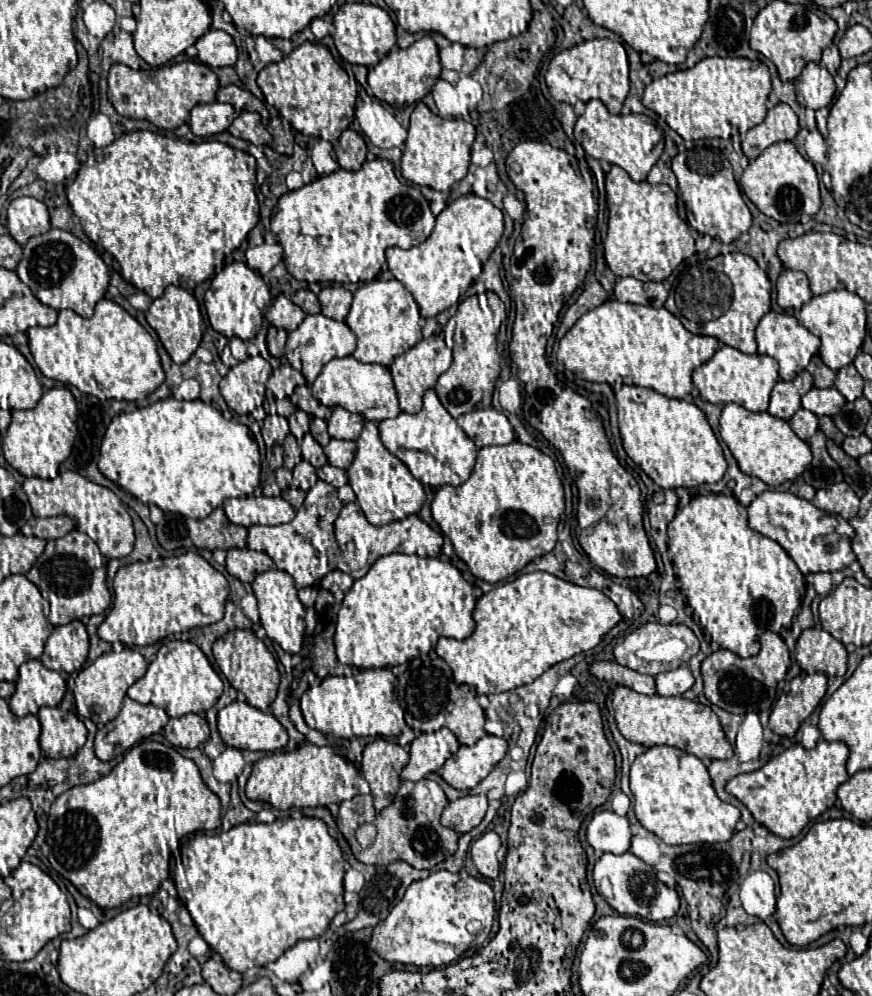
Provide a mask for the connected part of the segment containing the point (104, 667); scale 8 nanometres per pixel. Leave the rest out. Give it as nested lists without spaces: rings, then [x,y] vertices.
[[[123,649],[121,653],[109,651],[103,653],[97,661],[93,661],[89,667],[81,669],[79,675],[75,677],[75,705],[81,717],[91,719],[95,725],[105,725],[111,719],[117,717],[119,709],[121,709],[121,701],[127,693],[127,689],[139,681],[147,671],[147,661],[143,659],[141,653],[137,653],[135,649]]]

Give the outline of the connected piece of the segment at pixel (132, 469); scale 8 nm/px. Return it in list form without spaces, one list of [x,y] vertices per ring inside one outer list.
[[[169,397],[145,409],[113,417],[101,443],[99,471],[147,505],[157,505],[163,511],[191,519],[205,519],[213,509],[221,507],[225,499],[247,497],[260,486],[261,455],[247,425],[223,419],[215,407],[201,399],[177,401]]]

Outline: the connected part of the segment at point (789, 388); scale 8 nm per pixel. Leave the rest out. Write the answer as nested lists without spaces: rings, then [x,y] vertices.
[[[801,371],[793,381],[779,381],[771,391],[769,413],[773,417],[789,421],[795,411],[801,409],[801,397],[813,387],[813,379],[807,371]]]

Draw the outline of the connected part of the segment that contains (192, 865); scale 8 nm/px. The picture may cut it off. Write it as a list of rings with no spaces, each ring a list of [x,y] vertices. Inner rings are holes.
[[[301,817],[301,819],[287,819],[281,823],[241,823],[233,829],[229,829],[227,833],[219,833],[219,835],[205,835],[205,833],[197,833],[193,837],[189,837],[183,845],[181,845],[181,863],[183,863],[183,869],[185,869],[185,877],[187,877],[187,885],[189,887],[177,887],[179,891],[179,897],[181,897],[181,903],[187,907],[187,911],[191,913],[193,917],[193,923],[199,931],[199,935],[209,943],[209,947],[219,953],[225,961],[225,965],[233,971],[239,971],[239,973],[245,973],[253,967],[261,967],[265,963],[271,963],[271,961],[277,961],[289,947],[293,947],[297,941],[301,939],[315,939],[315,937],[321,937],[329,923],[333,921],[333,917],[345,909],[345,901],[343,898],[344,886],[343,877],[345,874],[345,859],[343,859],[343,853],[337,845],[337,841],[329,835],[329,829],[325,825],[325,821],[321,819],[315,819],[315,817]]]

